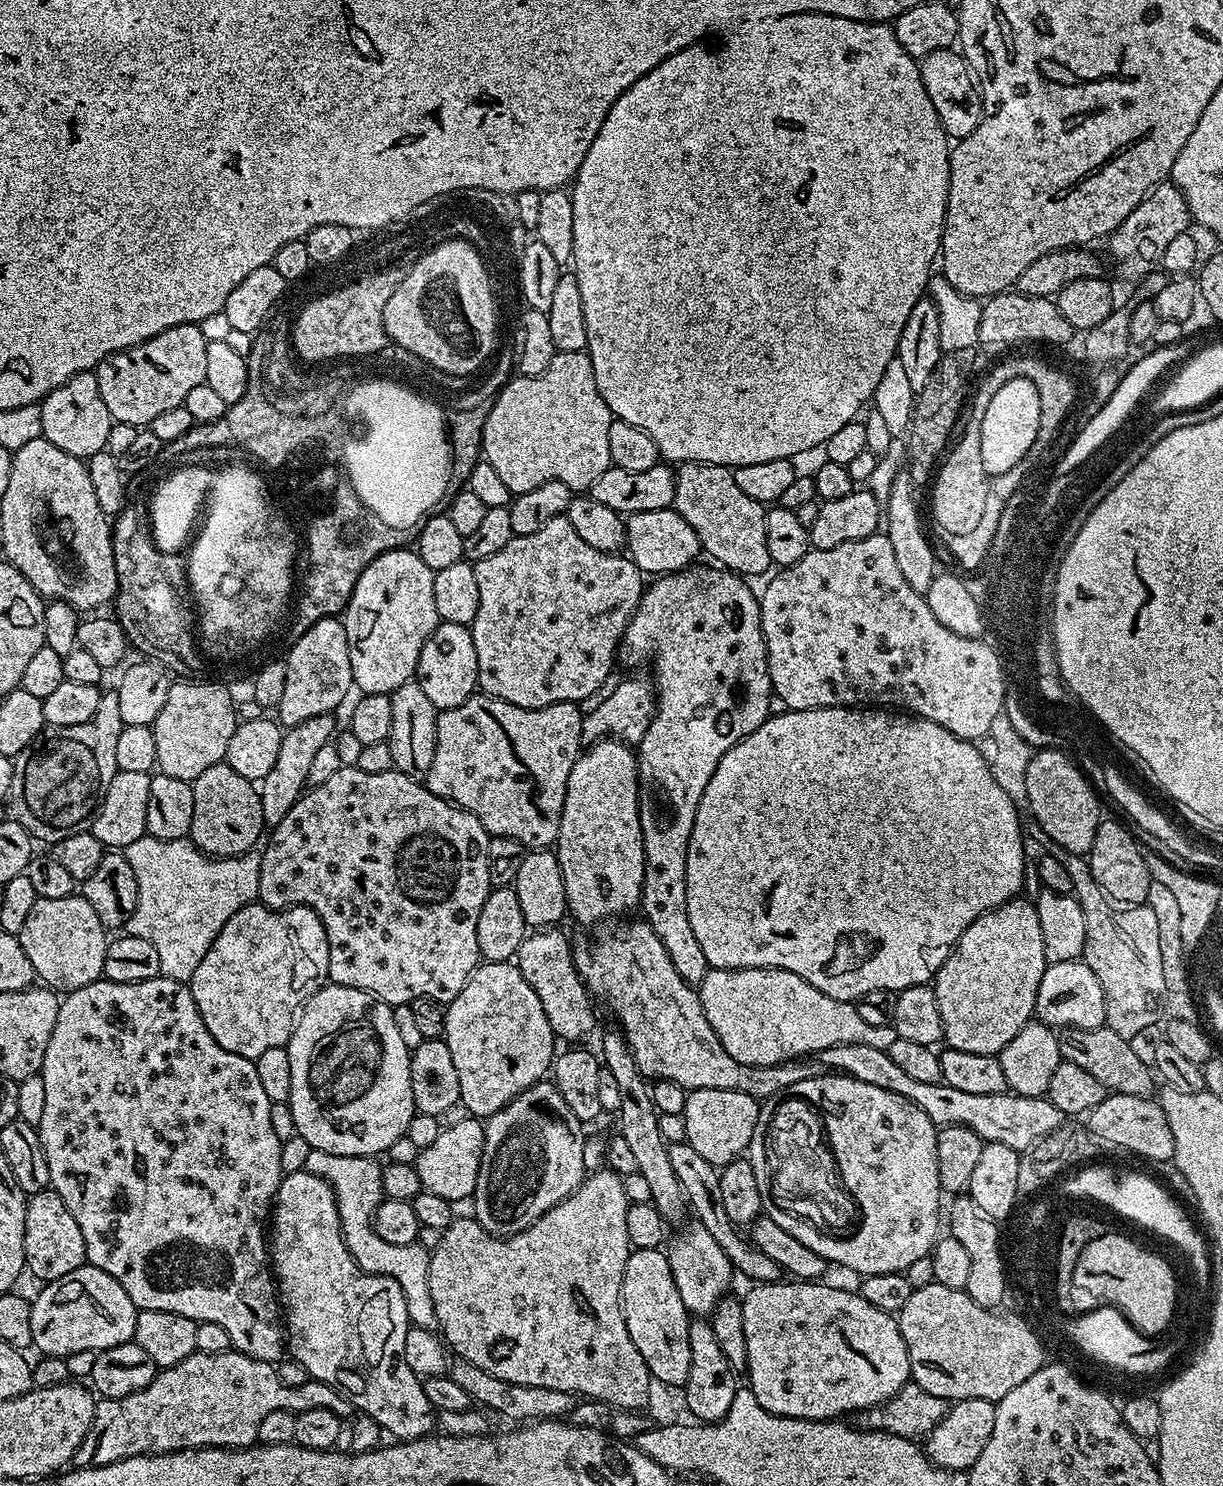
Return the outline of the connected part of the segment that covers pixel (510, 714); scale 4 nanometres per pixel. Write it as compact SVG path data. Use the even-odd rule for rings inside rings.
M473 694L458 706L437 711L434 762L430 762L426 787L438 798L477 816L489 837L514 838L526 850L551 849L562 822L566 782L582 751L583 721L576 704L523 708L493 696Z

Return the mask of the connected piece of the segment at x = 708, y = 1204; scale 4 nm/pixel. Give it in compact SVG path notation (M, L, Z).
M679 1142L680 1144L669 1143L667 1145L670 1167L674 1169L674 1178L678 1178L683 1195L686 1197L687 1205L693 1208L694 1219L702 1226L706 1226L706 1230L710 1230L710 1234L714 1234L714 1242L718 1242L718 1246L722 1246L722 1250L726 1250L726 1258L730 1258L733 1269L737 1273L740 1272L744 1276L749 1276L752 1282L776 1282L781 1279L782 1269L774 1262L774 1258L768 1258L761 1248L756 1247L755 1243L743 1240L739 1236L737 1225L730 1222L730 1218L726 1218L726 1206L722 1206L722 1190L720 1189L720 1174L717 1165L706 1162L706 1158L702 1158L702 1154L698 1154L698 1150L694 1150L694 1146L690 1146L687 1142Z

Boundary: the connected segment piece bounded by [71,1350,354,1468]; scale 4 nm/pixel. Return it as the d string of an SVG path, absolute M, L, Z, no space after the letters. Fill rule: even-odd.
M235 1350L218 1354L194 1351L173 1368L159 1369L150 1386L134 1394L126 1394L126 1398L97 1399L90 1430L86 1430L86 1438L82 1438L71 1463L78 1468L97 1468L131 1456L157 1456L187 1448L251 1448L257 1443L258 1425L266 1414L274 1410L298 1413L314 1408L325 1408L341 1418L351 1417L354 1412L346 1397L341 1396L333 1385L321 1380L310 1378L300 1386L286 1386L277 1369L267 1360L250 1358Z

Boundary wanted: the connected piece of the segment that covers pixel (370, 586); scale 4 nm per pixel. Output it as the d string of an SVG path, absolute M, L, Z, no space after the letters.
M402 547L383 552L362 570L342 619L346 642L350 646L350 670L355 687L361 688L359 691L364 694L391 694L395 688L415 677L422 646L426 646L426 638L430 638L436 625L441 623L434 606L434 573L415 550Z

